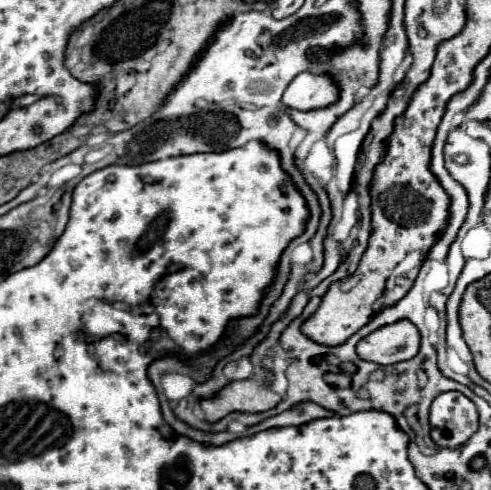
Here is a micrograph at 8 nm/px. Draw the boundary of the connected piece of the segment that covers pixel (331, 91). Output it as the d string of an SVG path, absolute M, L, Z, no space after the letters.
M301 72L283 92L282 103L291 109L307 111L325 108L339 98L339 88L329 74Z

